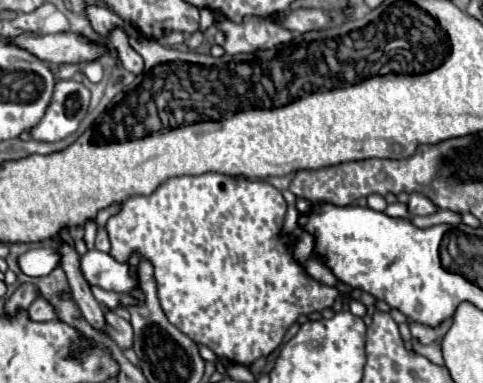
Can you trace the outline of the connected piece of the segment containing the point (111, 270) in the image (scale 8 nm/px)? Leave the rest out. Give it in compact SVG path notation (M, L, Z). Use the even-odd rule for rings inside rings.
M97 249L87 251L79 257L79 271L91 287L97 285L105 291L131 293L139 301L145 301L143 291L139 291L139 281L129 275L129 265L117 263L109 253Z

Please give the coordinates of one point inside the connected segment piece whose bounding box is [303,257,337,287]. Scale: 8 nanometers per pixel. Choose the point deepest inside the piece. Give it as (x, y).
(313, 267)

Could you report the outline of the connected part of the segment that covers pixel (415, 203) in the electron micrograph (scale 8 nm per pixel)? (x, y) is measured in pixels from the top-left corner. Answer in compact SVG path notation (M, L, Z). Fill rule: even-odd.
M419 193L409 195L407 209L409 209L409 215L411 215L411 217L417 217L417 215L431 215L431 213L437 211L437 207L431 205L431 201L427 201L427 197L423 197L423 195L419 195Z

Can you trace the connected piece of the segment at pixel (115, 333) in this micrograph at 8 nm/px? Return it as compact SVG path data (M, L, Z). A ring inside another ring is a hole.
M105 311L105 329L107 333L113 337L113 341L121 347L121 349L127 349L133 345L133 329L131 329L131 323L117 317L113 311Z

